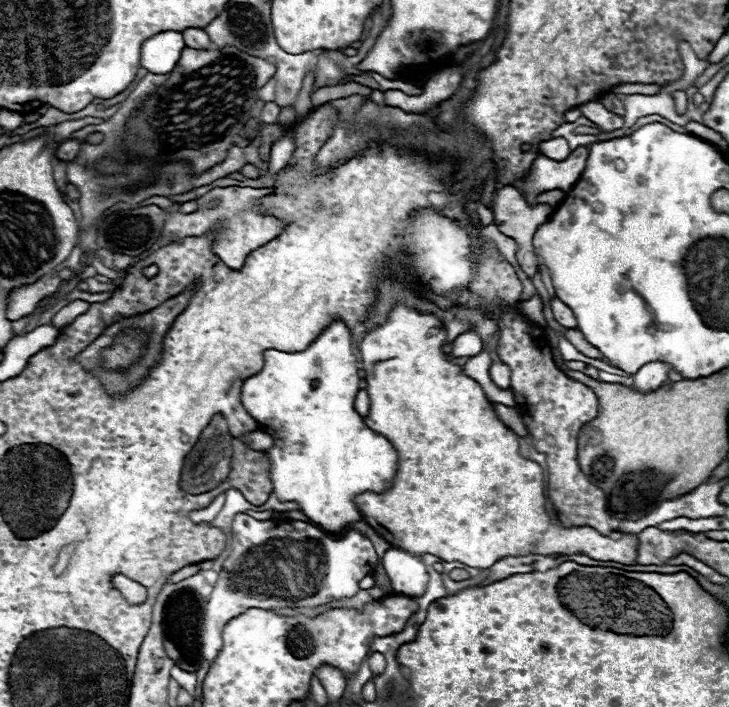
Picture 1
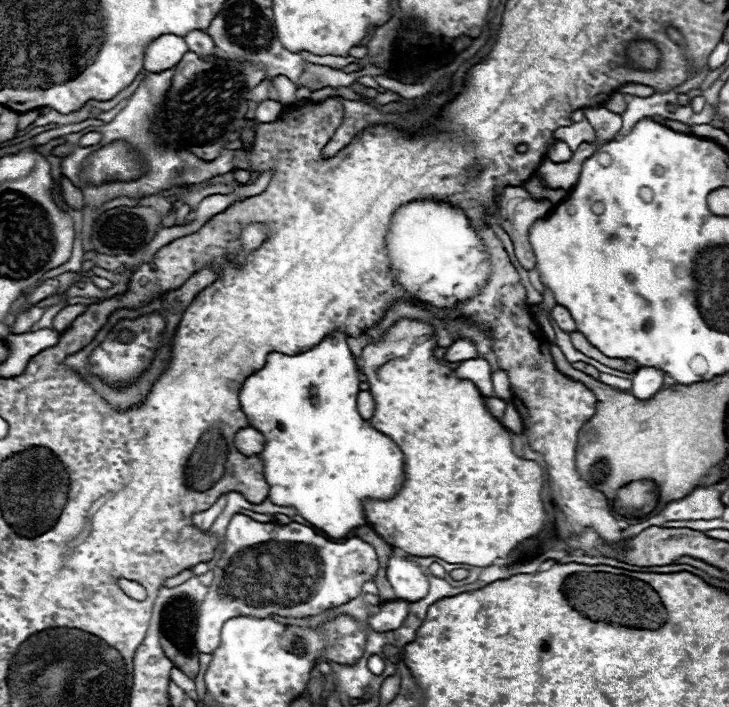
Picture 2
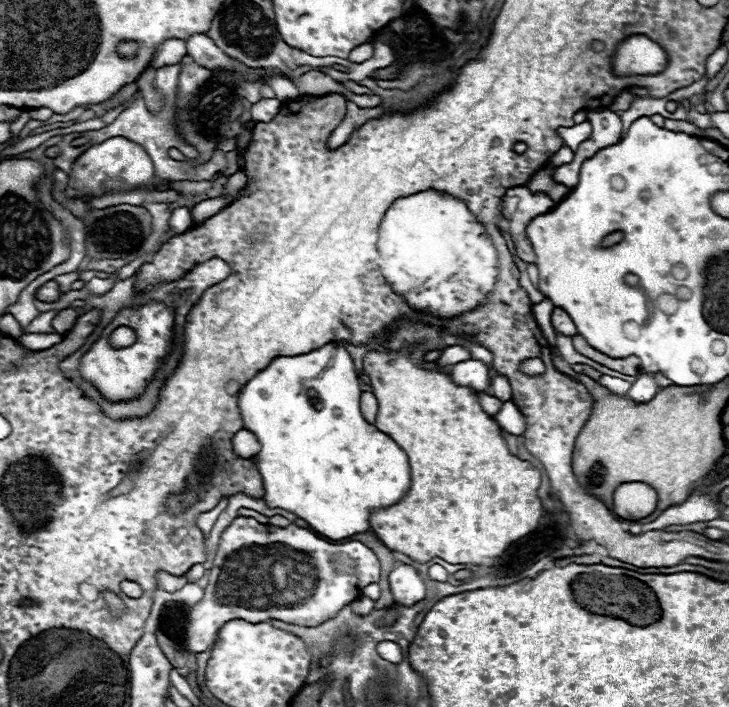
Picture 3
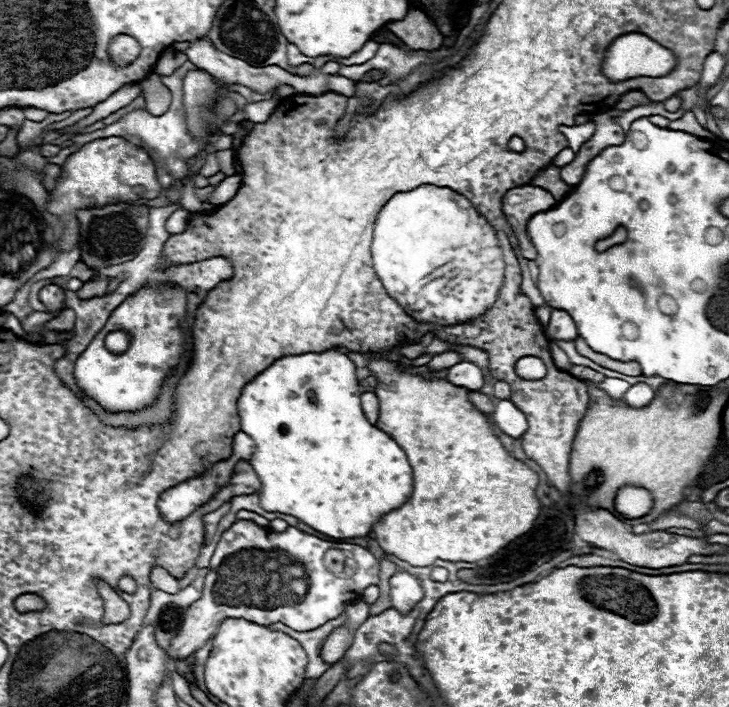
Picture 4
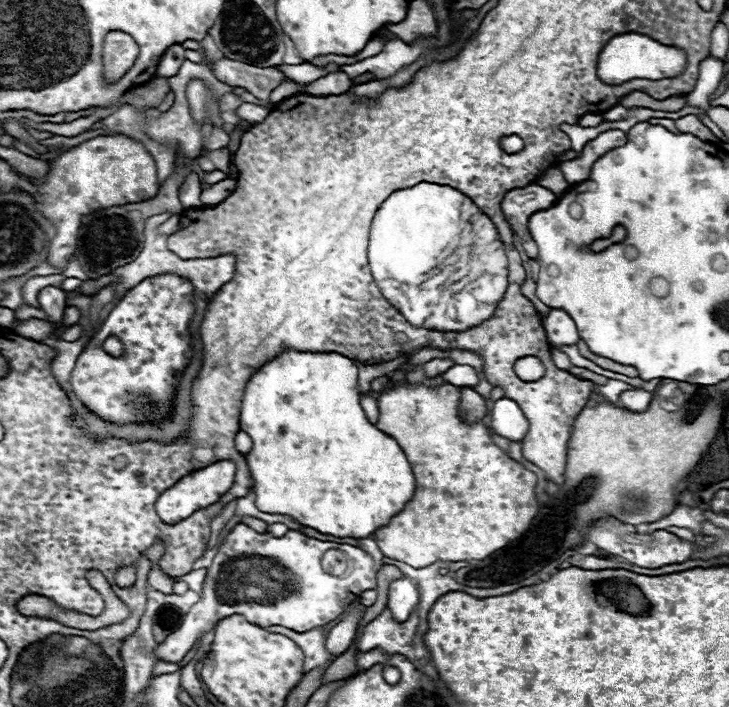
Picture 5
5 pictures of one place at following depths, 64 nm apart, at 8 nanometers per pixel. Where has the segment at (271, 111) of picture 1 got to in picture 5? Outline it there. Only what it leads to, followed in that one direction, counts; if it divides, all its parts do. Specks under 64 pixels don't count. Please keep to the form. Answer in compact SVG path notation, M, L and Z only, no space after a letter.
M242 104L240 108L234 110L234 114L240 120L246 120L250 124L258 124L258 122L262 122L270 114L270 110L264 108L264 106L258 106L258 104Z

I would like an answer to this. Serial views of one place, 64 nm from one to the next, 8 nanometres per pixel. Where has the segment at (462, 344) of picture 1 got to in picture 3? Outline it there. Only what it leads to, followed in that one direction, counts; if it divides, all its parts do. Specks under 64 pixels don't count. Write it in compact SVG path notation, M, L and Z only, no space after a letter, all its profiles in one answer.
M450 346L450 348L444 348L440 358L436 360L438 366L448 366L448 364L458 364L462 360L468 360L470 358L470 352L462 346Z

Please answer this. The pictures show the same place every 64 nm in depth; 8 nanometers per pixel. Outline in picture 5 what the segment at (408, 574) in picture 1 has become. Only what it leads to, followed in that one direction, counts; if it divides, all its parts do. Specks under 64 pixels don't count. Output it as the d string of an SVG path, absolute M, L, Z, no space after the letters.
M406 576L398 578L390 584L386 608L392 612L392 618L396 622L408 620L408 616L416 604L418 604L418 588Z

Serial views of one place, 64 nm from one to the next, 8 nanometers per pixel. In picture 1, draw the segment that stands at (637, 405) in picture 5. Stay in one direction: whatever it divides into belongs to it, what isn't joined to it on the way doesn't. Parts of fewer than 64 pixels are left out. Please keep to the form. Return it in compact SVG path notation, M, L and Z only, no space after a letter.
M650 362L644 364L634 374L634 388L646 394L648 390L658 390L660 386L664 386L666 378L668 378L668 366L664 362Z

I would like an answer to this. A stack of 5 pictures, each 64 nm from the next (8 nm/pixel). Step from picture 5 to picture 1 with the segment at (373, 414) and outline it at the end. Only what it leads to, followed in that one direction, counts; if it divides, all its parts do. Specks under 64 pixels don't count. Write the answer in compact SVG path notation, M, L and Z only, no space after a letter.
M360 390L356 394L356 402L354 402L354 408L360 416L366 416L368 410L370 410L370 398L368 398L368 392L366 390Z

